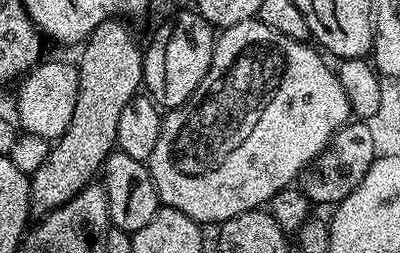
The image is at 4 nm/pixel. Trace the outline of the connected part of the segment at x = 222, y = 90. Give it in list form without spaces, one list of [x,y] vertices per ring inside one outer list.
[[[257,17],[246,19],[232,27],[222,28],[215,40],[215,52],[209,73],[205,73],[201,85],[197,85],[193,97],[189,97],[189,101],[185,101],[179,107],[170,108],[163,115],[161,133],[157,137],[157,145],[154,146],[149,160],[153,185],[159,194],[160,204],[185,213],[200,225],[208,225],[207,223],[221,225],[226,219],[232,219],[246,211],[253,211],[270,204],[271,198],[278,191],[284,191],[287,187],[292,186],[299,176],[311,166],[311,162],[326,149],[336,131],[352,118],[351,106],[345,97],[345,89],[341,89],[338,74],[322,57],[324,58],[310,42],[285,37],[285,33],[277,33],[277,29],[269,29],[269,25],[265,25]]]

